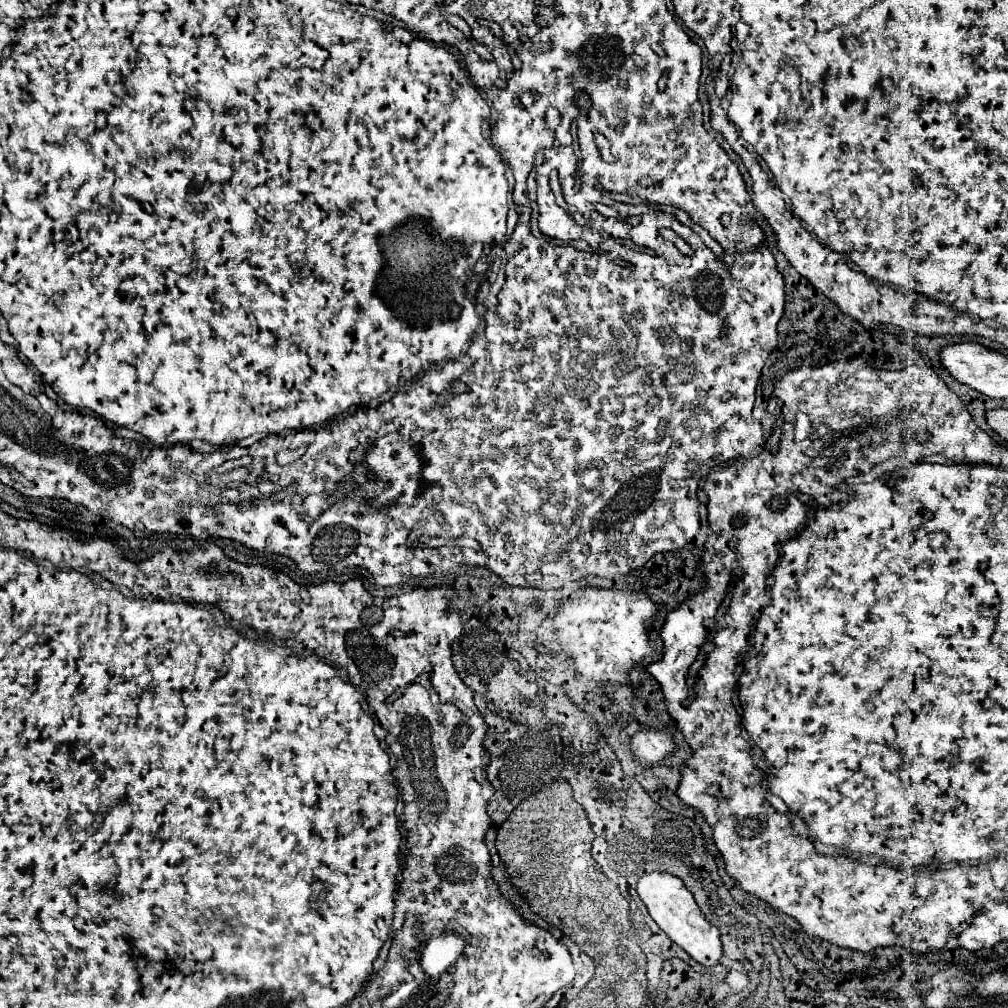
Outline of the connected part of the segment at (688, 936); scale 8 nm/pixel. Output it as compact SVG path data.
M651 872L643 874L637 884L637 894L647 906L649 916L657 922L657 926L675 942L679 944L695 962L701 966L715 966L719 964L723 956L721 948L721 934L719 930L705 918L705 914L699 910L693 894L687 890L683 880L677 876L665 874L665 872Z

